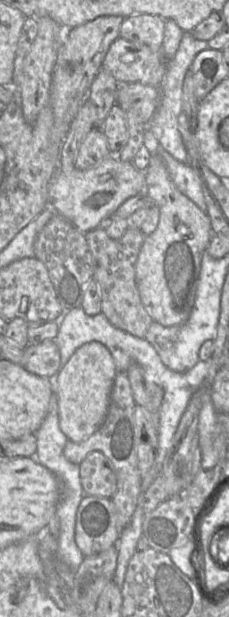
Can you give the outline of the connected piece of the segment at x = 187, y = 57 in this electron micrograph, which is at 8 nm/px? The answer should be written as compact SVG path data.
M184 32L178 50L167 63L167 71L161 84L161 96L155 114L148 123L148 128L155 138L173 158L189 164L189 156L179 130L179 117L183 112L183 84L186 74L196 55L208 48L208 42L196 39L192 32Z

